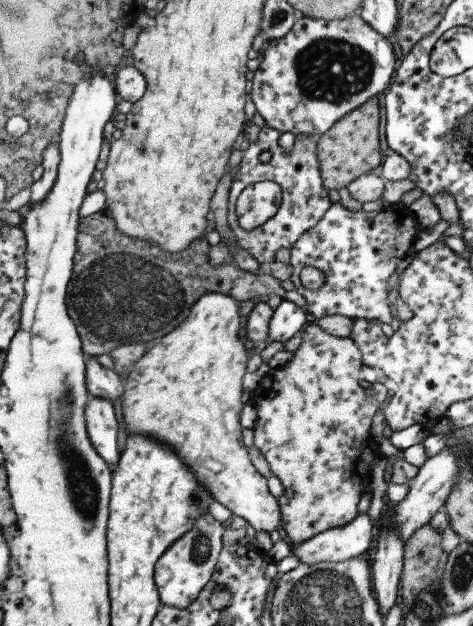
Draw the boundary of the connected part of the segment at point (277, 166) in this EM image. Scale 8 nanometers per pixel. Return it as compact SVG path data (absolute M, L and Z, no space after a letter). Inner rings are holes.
M262 127L258 134L258 140L245 143L244 156L238 167L229 190L227 204L227 221L231 228L237 246L247 250L258 262L272 262L275 260L276 251L280 248L293 247L293 244L303 236L309 228L328 212L332 206L328 197L328 189L323 185L319 158L316 154L317 140L319 137L298 135L295 138L295 146L291 154L286 154L280 147L278 139L280 133L272 127ZM270 152L270 161L261 162L260 154ZM260 181L274 181L281 186L282 200L278 212L263 225L251 231L245 231L239 223L235 206L240 193L251 184Z

